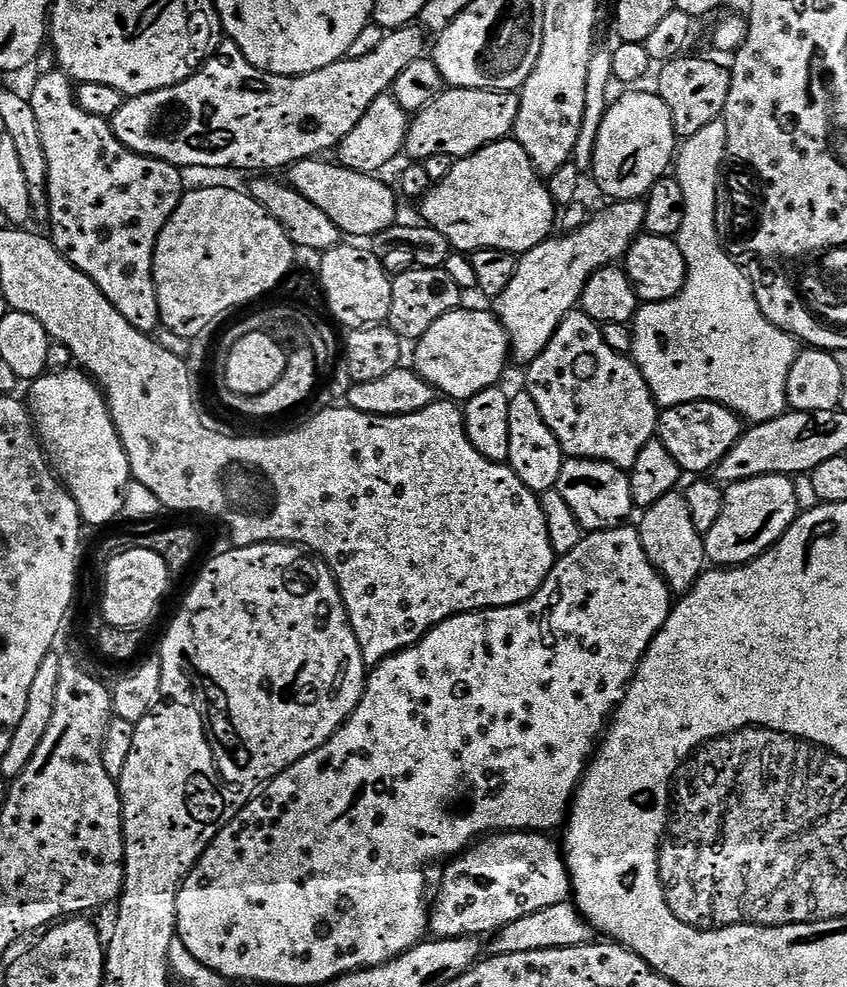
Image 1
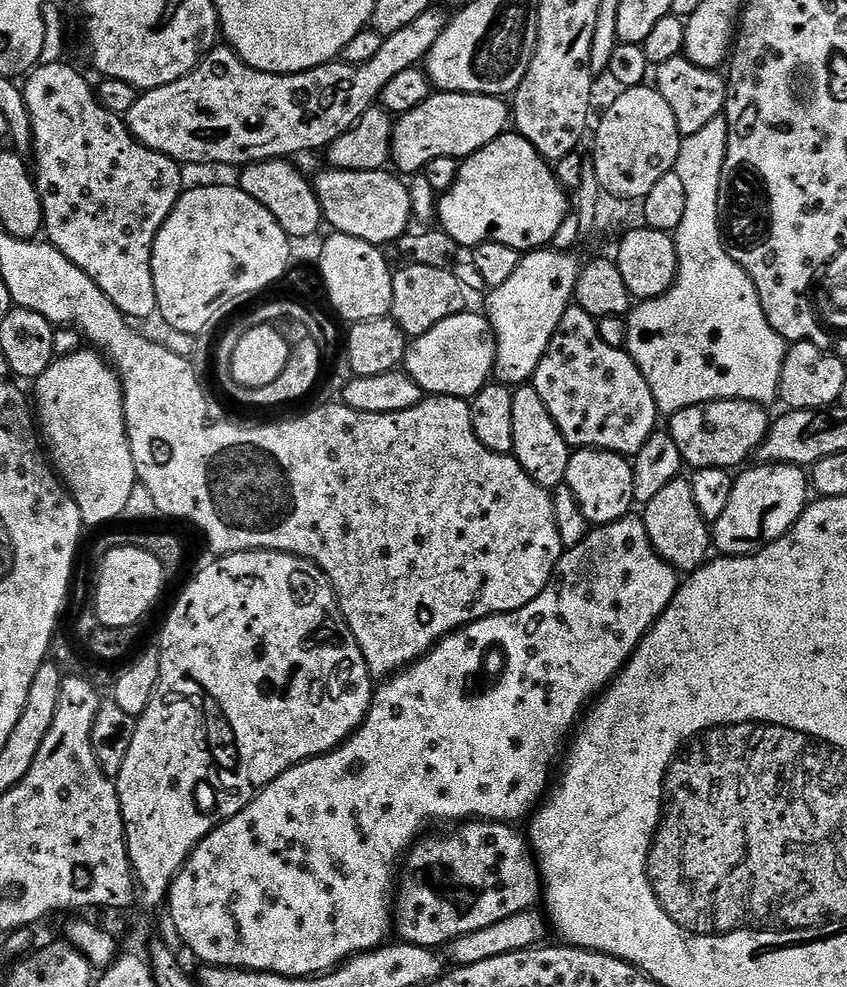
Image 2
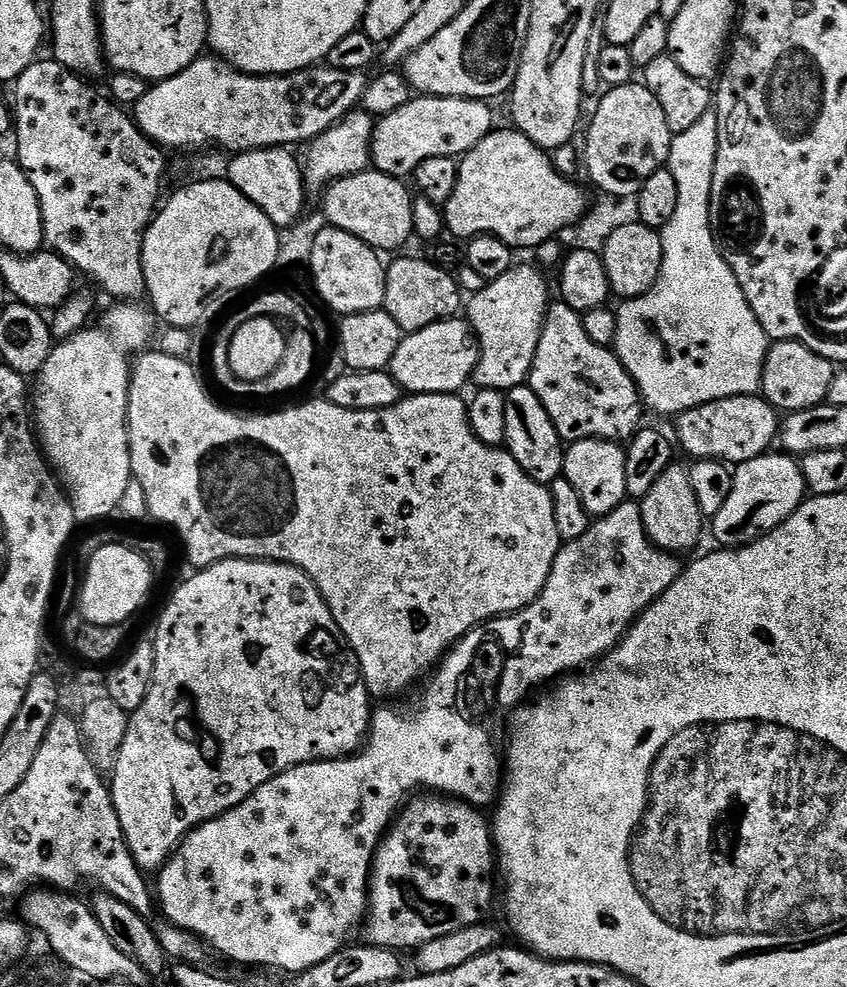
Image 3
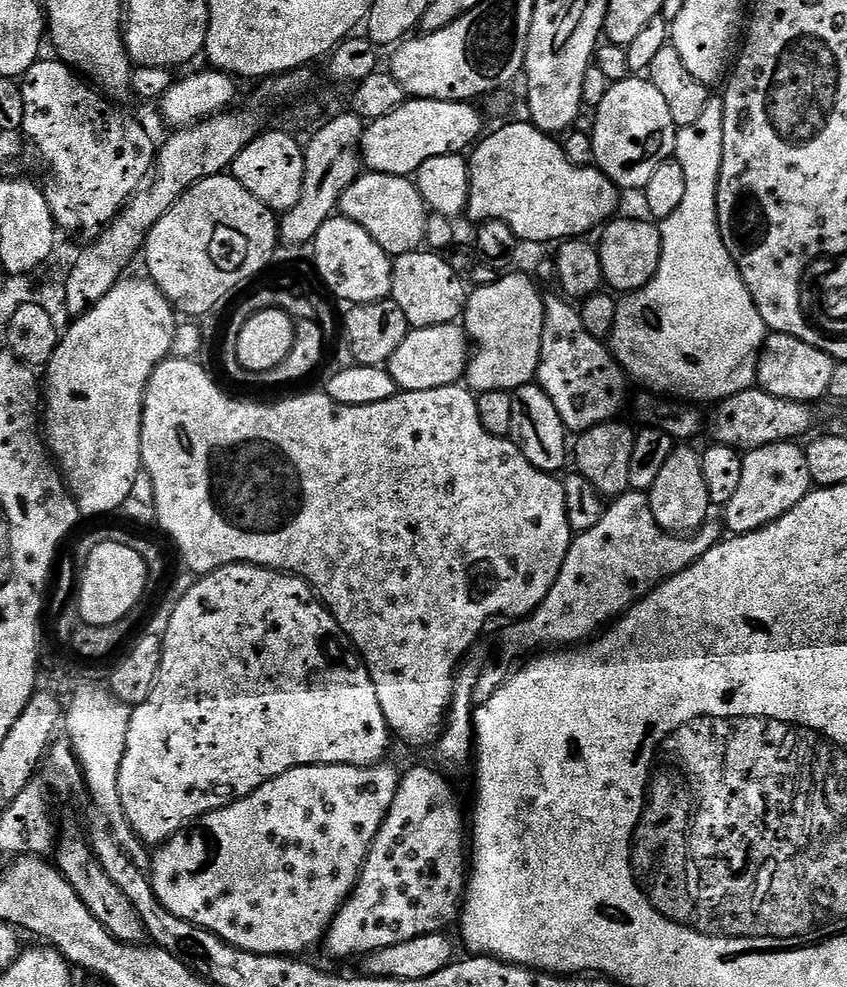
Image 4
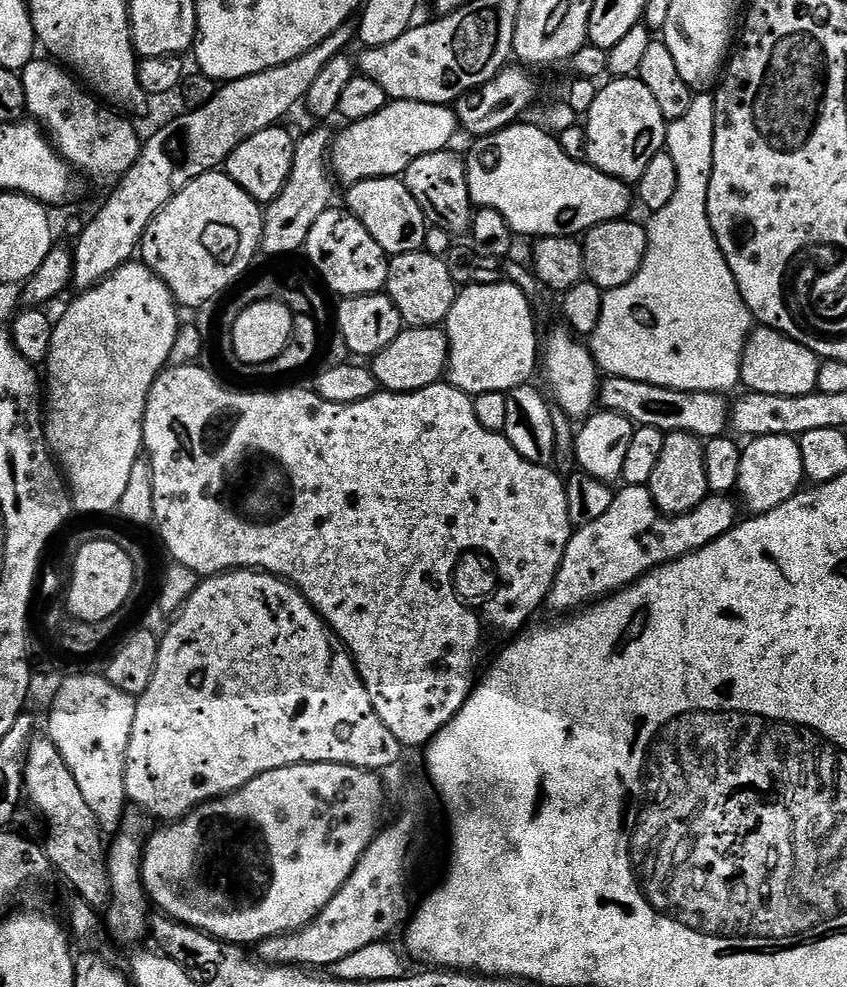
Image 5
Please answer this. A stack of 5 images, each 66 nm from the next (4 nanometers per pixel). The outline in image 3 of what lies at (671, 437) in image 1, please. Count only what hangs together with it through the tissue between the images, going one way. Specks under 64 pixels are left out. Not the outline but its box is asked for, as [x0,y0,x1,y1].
[675,395,781,466]

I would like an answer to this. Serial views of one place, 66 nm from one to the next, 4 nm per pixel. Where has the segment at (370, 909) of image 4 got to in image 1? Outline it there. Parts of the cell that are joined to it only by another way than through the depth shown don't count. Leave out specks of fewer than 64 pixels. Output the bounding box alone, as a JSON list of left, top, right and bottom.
[428,832,572,940]

